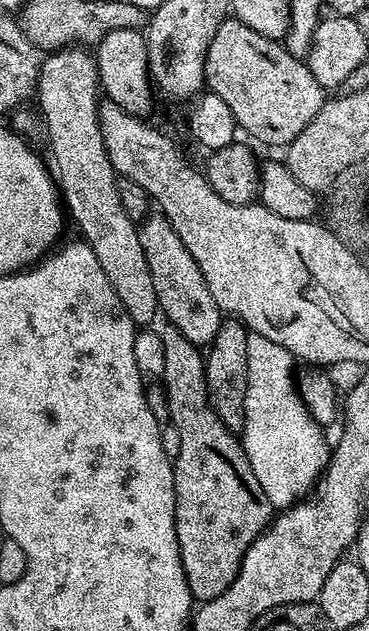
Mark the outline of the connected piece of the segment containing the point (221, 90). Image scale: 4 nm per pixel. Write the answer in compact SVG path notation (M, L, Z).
M235 18L224 20L210 38L204 83L207 91L218 94L230 106L237 125L264 144L286 146L298 138L326 99L326 89L301 57L290 54L281 41L266 38Z

